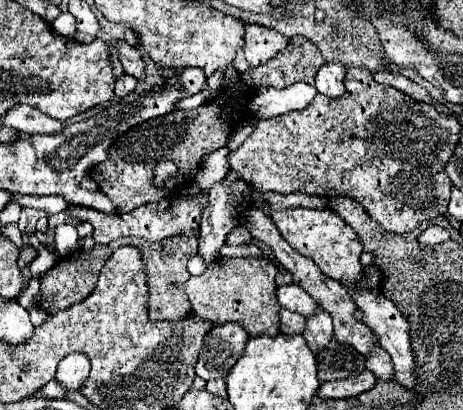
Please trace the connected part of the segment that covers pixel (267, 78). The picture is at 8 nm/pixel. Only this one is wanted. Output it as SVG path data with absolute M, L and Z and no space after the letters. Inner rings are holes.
M291 38L285 50L263 66L253 68L251 74L243 76L243 80L247 80L251 90L259 88L261 84L275 88L287 88L295 82L315 84L315 76L323 62L325 60L313 42L307 38Z

